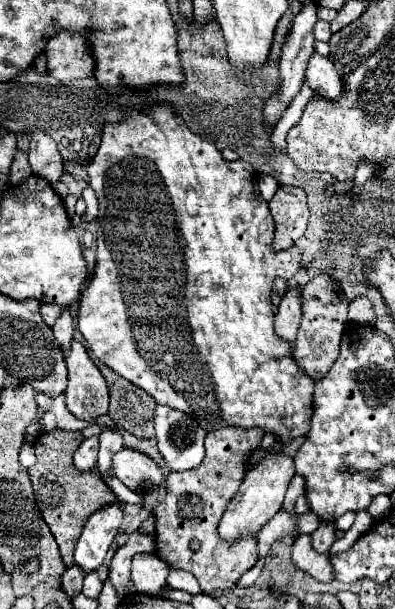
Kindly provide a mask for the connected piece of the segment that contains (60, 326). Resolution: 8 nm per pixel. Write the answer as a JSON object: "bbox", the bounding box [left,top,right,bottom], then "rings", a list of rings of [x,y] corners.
{"bbox":[53,310,73,356],"rings":[[[63,310],[63,314],[59,316],[59,320],[53,326],[53,336],[61,346],[63,356],[67,356],[69,346],[71,346],[71,338],[73,338],[73,318],[67,310]]]}

